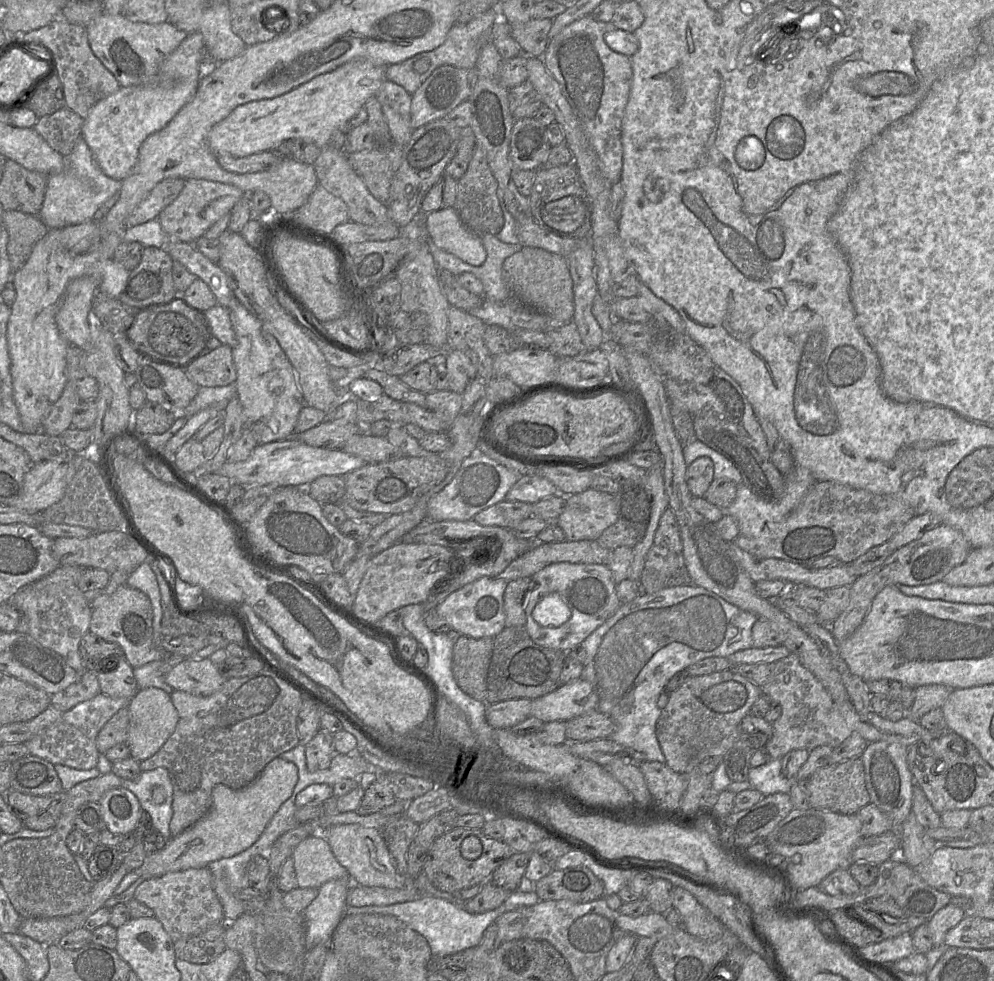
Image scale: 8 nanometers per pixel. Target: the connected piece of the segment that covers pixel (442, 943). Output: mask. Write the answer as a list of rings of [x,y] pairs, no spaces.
[[[422,895],[413,901],[396,903],[386,906],[347,906],[345,915],[382,914],[391,915],[422,935],[429,944],[432,956],[456,954],[480,944],[486,928],[504,913],[503,904],[493,910],[471,914],[463,906],[458,906],[446,899],[431,895]]]

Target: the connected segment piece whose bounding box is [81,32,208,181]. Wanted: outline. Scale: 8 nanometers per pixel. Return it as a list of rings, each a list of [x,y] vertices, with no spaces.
[[[188,33],[180,45],[162,61],[155,82],[142,86],[120,86],[118,91],[101,99],[90,109],[83,121],[81,137],[104,174],[122,181],[132,172],[138,159],[139,149],[146,138],[165,128],[197,92],[200,80],[204,76],[204,60],[207,57],[202,34]]]

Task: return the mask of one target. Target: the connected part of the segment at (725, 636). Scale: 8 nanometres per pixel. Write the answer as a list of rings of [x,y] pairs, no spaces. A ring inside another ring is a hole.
[[[694,584],[684,586],[665,587],[655,593],[640,593],[634,600],[627,604],[621,604],[602,625],[596,628],[581,643],[584,647],[587,660],[583,671],[583,678],[587,680],[598,695],[598,705],[596,710],[610,717],[616,725],[614,732],[609,736],[614,742],[628,746],[645,755],[645,760],[665,763],[665,756],[661,750],[656,736],[656,723],[660,716],[661,709],[657,705],[659,695],[665,690],[667,682],[679,671],[684,670],[692,664],[708,657],[726,657],[734,653],[753,647],[752,627],[757,621],[757,617],[737,606],[727,602],[719,595]]]

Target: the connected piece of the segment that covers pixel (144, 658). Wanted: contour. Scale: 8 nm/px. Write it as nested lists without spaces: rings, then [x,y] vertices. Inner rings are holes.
[[[119,586],[111,595],[101,595],[91,602],[92,614],[89,632],[120,645],[123,656],[132,668],[152,661],[164,660],[169,655],[153,643],[153,610],[149,597],[142,591]]]

